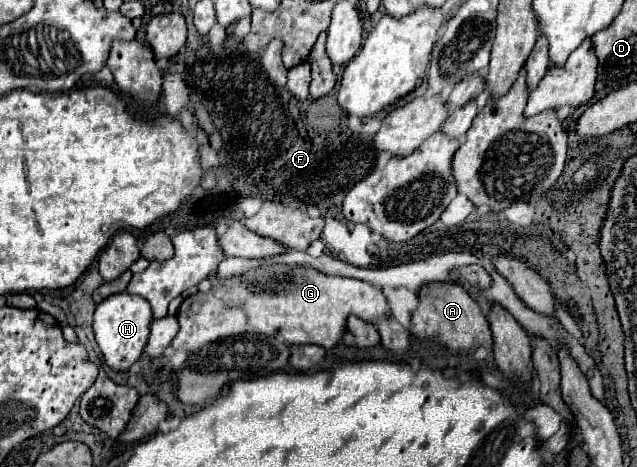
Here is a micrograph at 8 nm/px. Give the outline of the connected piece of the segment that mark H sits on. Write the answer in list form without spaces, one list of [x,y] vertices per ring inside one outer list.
[[[116,293],[116,295],[106,297],[102,303],[98,303],[96,313],[94,313],[94,335],[96,335],[96,343],[100,345],[100,351],[106,363],[112,369],[126,371],[140,357],[148,341],[150,323],[152,323],[150,305],[140,295]]]

